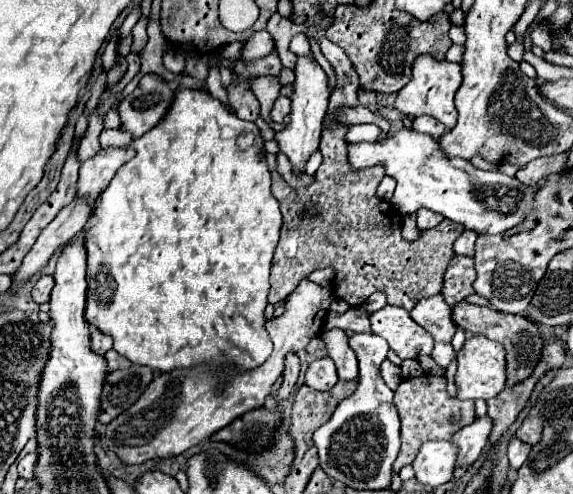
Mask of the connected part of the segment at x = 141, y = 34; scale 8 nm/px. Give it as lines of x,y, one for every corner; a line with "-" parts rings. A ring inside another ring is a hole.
140,18
137,24
132,29
131,35
133,37
133,43
131,46
131,52
139,54
147,43
147,28
148,20

